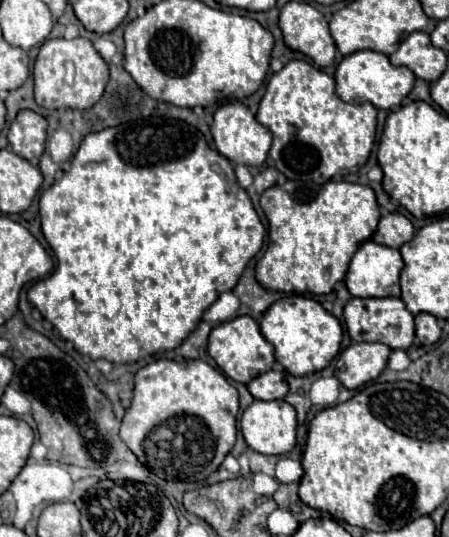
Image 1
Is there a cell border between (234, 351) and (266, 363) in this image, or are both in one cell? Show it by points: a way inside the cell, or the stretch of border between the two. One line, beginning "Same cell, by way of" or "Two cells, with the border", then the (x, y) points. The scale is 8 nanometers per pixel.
Same cell, by way of (246, 362)

